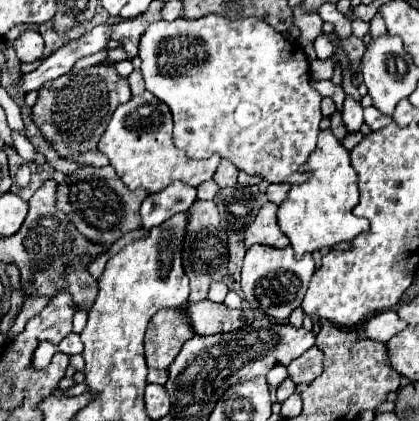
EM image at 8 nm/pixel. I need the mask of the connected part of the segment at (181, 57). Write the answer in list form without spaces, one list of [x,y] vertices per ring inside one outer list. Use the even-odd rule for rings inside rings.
[[[203,16],[197,20],[177,18],[173,22],[153,22],[139,40],[141,74],[145,88],[163,100],[173,114],[173,142],[185,150],[189,158],[203,160],[219,154],[231,160],[247,174],[259,174],[269,182],[297,184],[305,180],[299,166],[307,162],[317,146],[321,96],[311,88],[309,60],[299,44],[273,30],[257,18],[227,20],[223,16]]]

